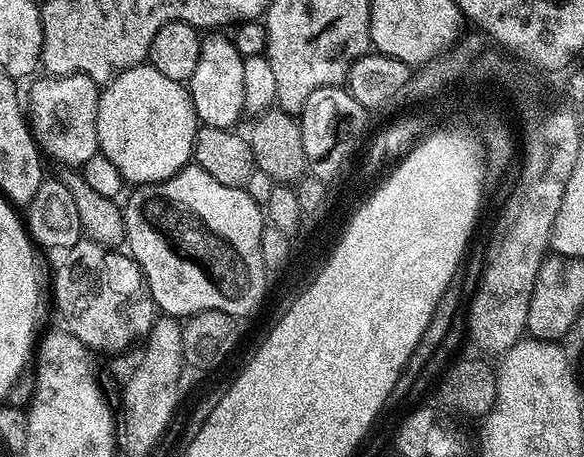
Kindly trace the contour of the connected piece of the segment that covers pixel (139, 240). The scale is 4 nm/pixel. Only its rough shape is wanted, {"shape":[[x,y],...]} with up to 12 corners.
{"shape":[[196,164],[123,202],[165,316],[251,315],[263,207]]}

